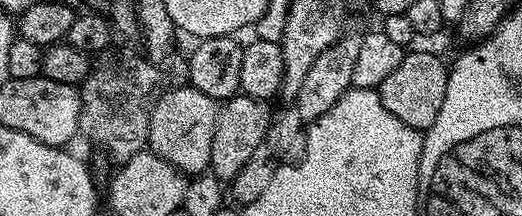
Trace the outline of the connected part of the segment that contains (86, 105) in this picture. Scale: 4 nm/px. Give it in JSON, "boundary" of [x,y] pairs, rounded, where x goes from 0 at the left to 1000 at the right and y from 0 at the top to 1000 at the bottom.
{"boundary":[[[222,231],[193,250],[174,296],[174,329],[151,407],[153,606],[232,759],[284,681],[287,542],[318,389],[312,338],[299,315],[305,306],[289,269]]]}

